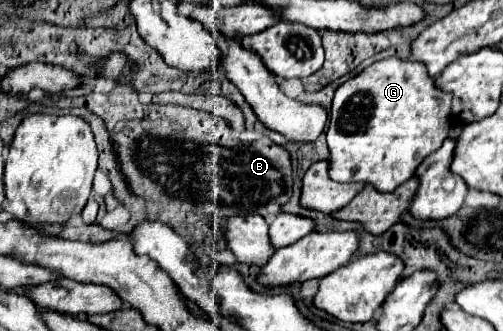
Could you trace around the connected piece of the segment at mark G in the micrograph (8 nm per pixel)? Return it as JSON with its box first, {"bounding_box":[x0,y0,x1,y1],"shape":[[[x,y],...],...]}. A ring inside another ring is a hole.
{"bounding_box":[326,57,452,193],"shape":[[[396,57],[372,63],[360,75],[348,79],[336,89],[326,131],[330,151],[330,179],[340,183],[366,183],[380,193],[394,191],[398,185],[408,181],[414,175],[416,167],[448,137],[450,101],[452,95],[444,95],[444,91],[434,87],[434,81],[428,79],[422,63],[408,63]]]}

